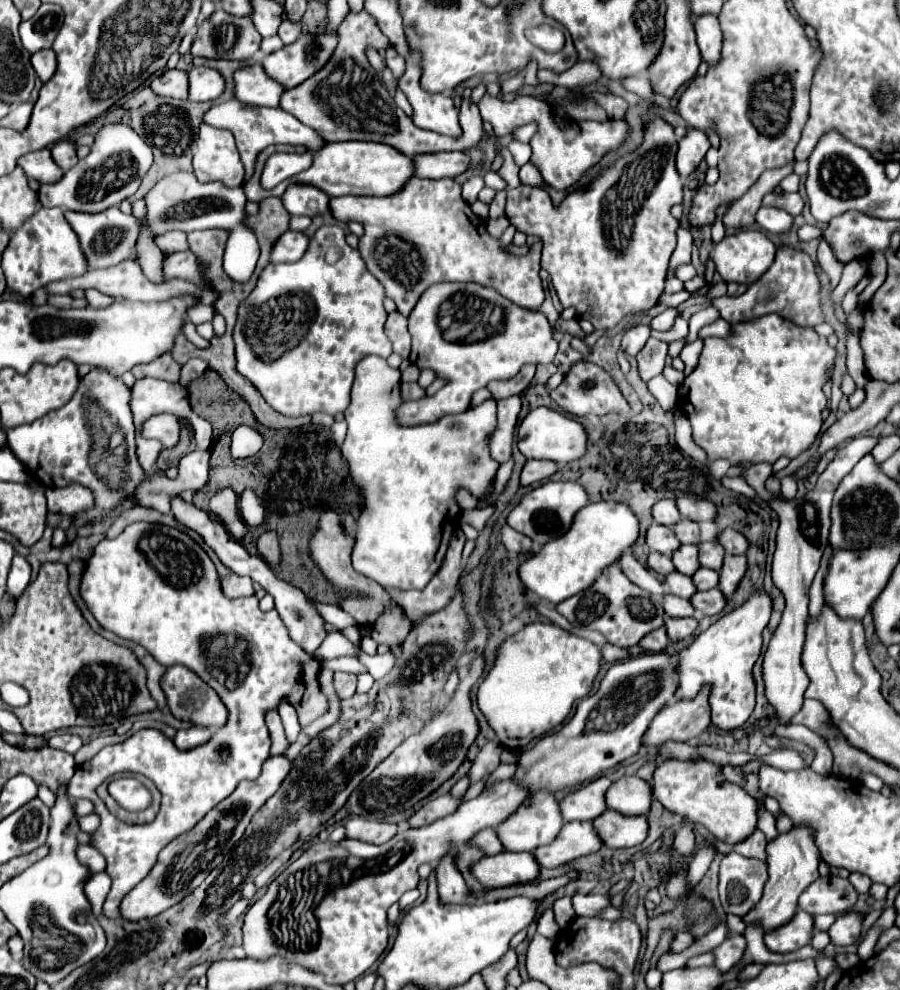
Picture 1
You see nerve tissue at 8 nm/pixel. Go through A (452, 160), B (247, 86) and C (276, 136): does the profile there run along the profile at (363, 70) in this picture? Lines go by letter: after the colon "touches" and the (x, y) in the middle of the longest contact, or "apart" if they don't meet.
A: touches (439, 152)
B: touches (282, 96)
C: touches (303, 123)

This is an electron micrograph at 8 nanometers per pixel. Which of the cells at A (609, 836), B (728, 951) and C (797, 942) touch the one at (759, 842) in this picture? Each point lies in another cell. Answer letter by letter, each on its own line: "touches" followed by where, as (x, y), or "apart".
A: apart
B: apart
C: apart

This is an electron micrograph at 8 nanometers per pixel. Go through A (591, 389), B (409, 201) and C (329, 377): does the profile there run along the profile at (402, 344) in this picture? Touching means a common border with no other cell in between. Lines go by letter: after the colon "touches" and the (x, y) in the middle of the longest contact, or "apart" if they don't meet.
A: apart
B: touches (401, 313)
C: touches (386, 334)

